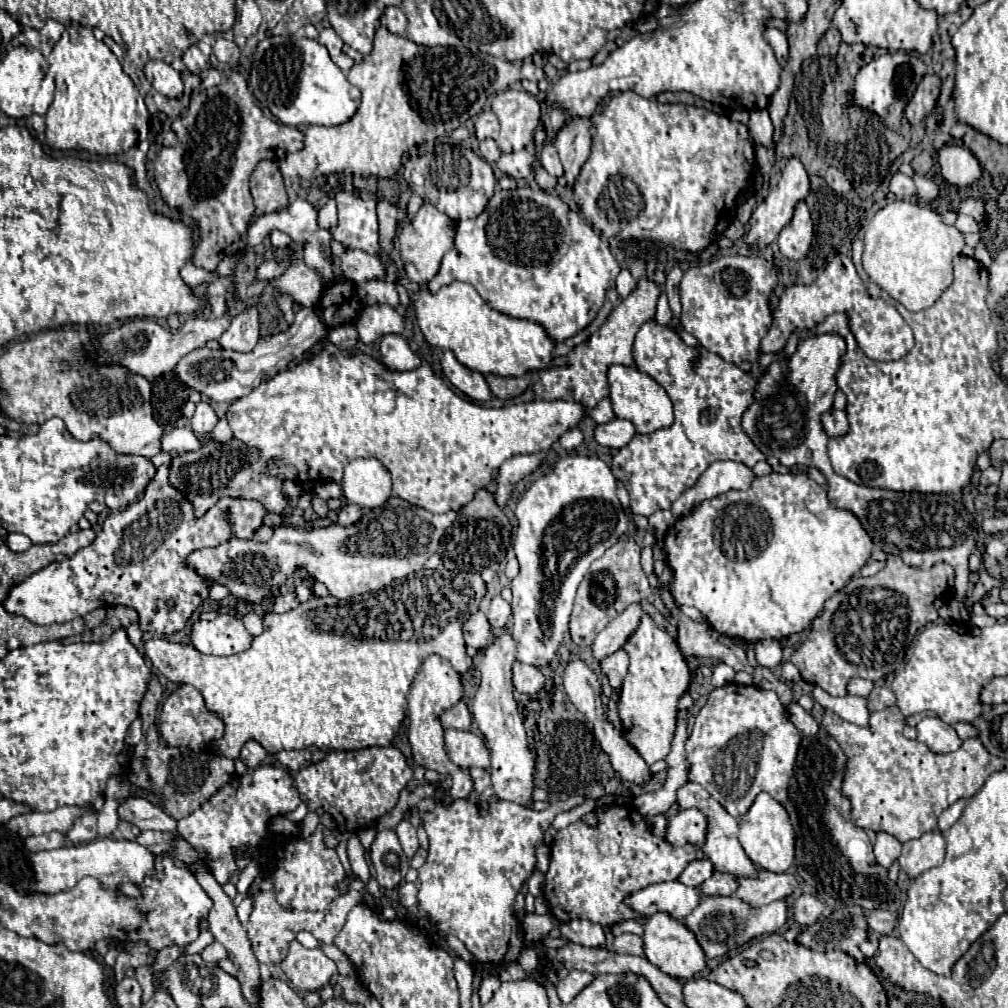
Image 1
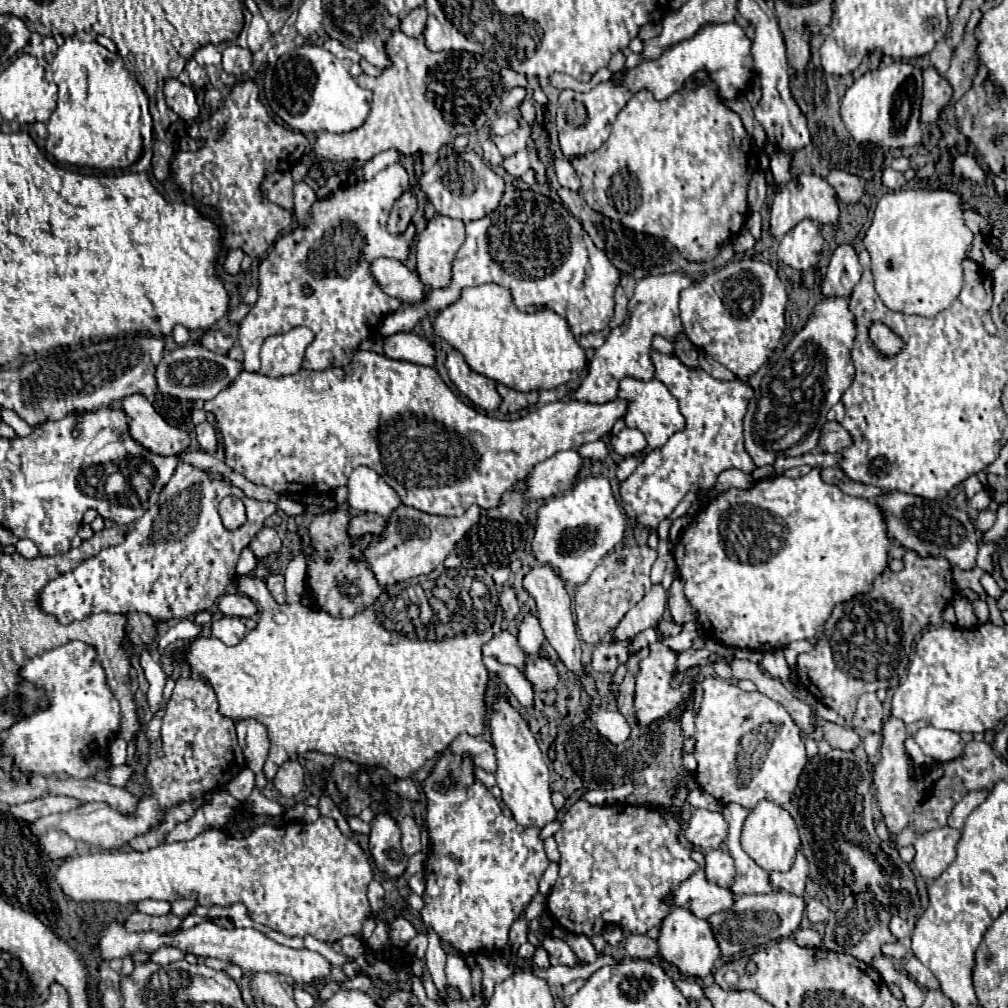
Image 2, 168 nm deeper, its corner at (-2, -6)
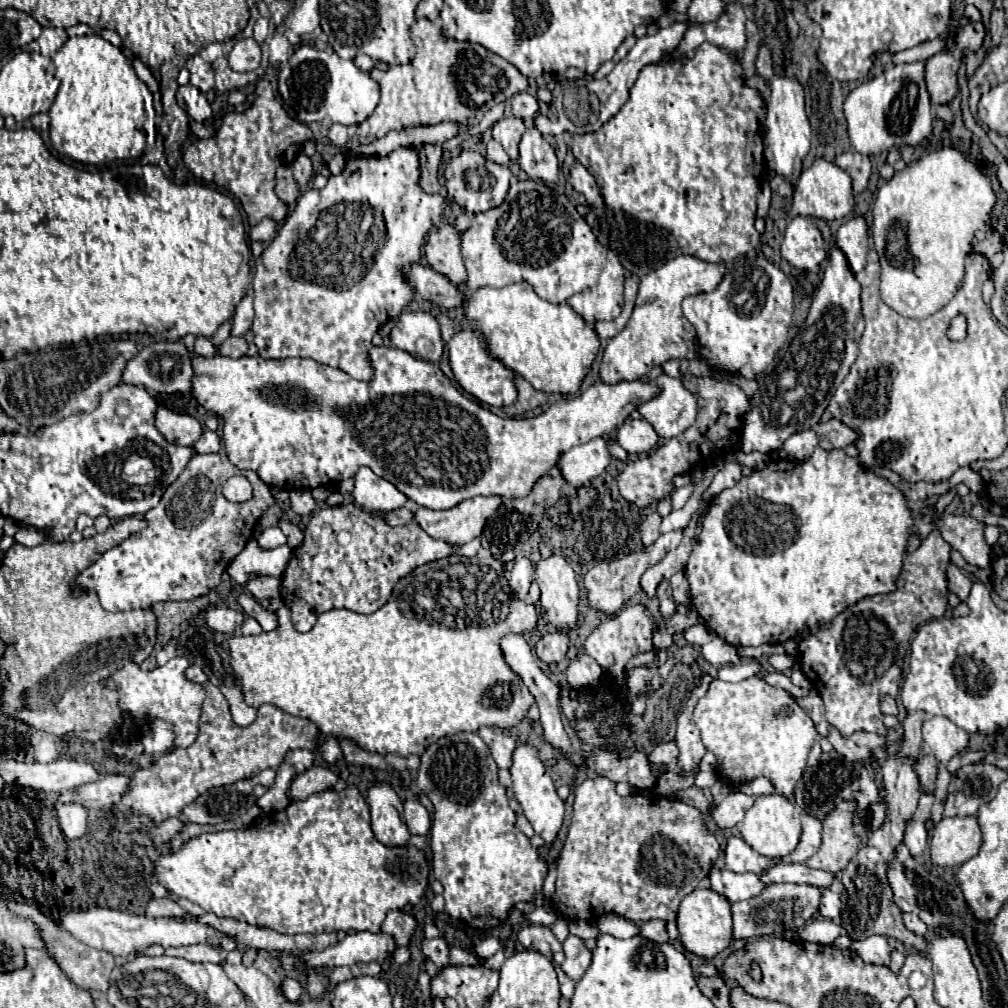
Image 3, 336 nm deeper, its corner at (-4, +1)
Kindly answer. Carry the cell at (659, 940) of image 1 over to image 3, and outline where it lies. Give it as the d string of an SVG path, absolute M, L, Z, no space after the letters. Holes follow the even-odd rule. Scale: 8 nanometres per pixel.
M696 888L680 904L678 932L686 950L708 960L720 954L732 942L732 910L728 898L710 888Z

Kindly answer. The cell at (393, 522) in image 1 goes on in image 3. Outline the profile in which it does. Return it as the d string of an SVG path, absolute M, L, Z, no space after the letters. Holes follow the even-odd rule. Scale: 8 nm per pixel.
M474 496L448 510L418 508L416 522L432 538L462 546L482 534L488 518L500 508L500 504L500 496Z

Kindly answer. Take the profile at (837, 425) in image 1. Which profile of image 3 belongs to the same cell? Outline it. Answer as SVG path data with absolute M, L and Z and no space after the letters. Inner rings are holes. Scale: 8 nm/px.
M834 418L824 424L818 424L814 430L818 434L820 448L824 448L824 450L846 448L848 444L856 442L856 438L858 438L858 434L852 428L848 428L846 424L842 424L840 420L834 420Z

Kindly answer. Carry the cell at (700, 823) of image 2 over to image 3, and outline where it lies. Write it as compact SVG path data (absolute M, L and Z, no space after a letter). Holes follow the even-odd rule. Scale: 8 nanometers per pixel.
M730 792L718 806L712 806L712 818L720 828L738 826L746 814L746 810L754 804L758 796L748 796L744 792Z

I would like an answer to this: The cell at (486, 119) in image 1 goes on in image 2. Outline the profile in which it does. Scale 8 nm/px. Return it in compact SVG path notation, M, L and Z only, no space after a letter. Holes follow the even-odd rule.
M500 115L492 125L490 125L490 133L492 135L506 135L510 131L514 131L518 127L518 117L516 115Z

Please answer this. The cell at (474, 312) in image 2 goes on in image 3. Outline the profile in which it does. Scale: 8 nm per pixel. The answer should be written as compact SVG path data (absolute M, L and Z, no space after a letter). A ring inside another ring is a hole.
M528 282L504 288L478 288L466 302L466 316L476 322L474 328L484 334L494 358L524 376L536 390L548 394L578 392L600 350L596 330L580 314L568 304L542 300Z

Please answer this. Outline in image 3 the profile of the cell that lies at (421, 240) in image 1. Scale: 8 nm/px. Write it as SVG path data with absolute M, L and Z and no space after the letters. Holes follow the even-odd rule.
M460 216L454 224L442 224L438 228L432 228L424 246L430 268L444 274L454 284L464 284L468 278L460 254L460 234L466 228L466 218Z

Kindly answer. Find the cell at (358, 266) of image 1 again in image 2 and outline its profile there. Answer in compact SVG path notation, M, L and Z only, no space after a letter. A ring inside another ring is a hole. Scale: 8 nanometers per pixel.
M376 259L370 265L370 275L376 285L390 297L396 297L404 303L418 303L422 299L426 287L418 281L418 277L396 259Z

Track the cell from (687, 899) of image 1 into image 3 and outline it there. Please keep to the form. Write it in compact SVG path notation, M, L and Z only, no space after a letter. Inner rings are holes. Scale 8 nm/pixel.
M712 868L710 882L712 882L710 888L726 896L730 902L754 898L764 890L764 882L760 880L760 874L750 874L750 872L736 874L730 870Z

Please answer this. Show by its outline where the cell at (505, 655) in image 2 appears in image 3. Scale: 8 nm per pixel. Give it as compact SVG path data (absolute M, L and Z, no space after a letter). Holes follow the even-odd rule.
M506 636L504 640L500 640L500 646L502 646L502 652L504 652L504 658L506 658L508 666L522 678L522 682L530 688L530 692L532 692L534 698L536 698L536 704L538 704L538 710L540 710L540 724L542 724L542 728L544 728L544 740L546 740L550 746L554 746L556 750L560 750L562 758L570 762L570 760L572 760L572 750L574 750L574 746L572 746L572 742L570 742L570 738L568 738L568 734L566 734L566 730L564 730L564 724L562 724L562 714L560 714L560 706L558 706L558 692L560 692L558 684L552 682L552 680L542 672L540 662L538 662L538 658L532 654L532 650L530 650L528 642L524 640L524 636Z

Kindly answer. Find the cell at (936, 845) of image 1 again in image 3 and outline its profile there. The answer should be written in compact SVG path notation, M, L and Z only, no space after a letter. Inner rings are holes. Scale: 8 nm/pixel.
M952 816L936 824L930 856L938 866L962 866L978 854L980 846L982 830L976 816Z

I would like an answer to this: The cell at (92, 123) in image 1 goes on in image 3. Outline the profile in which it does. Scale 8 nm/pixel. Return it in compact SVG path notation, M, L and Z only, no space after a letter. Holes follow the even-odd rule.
M96 34L72 36L54 54L54 66L56 78L60 78L60 88L48 114L50 140L58 154L84 164L100 164L118 158L140 158L147 150L148 140L153 141L154 147L158 131L152 93L136 76L132 64L118 46L112 46L108 40Z

